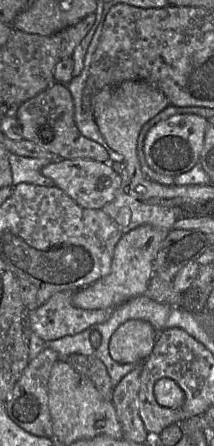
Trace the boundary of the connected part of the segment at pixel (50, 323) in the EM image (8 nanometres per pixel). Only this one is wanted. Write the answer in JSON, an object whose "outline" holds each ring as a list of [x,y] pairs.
{"outline":[[[76,291],[57,292],[45,304],[28,312],[28,326],[44,342],[78,334],[111,317],[114,308],[86,310],[75,307],[72,298]]]}

